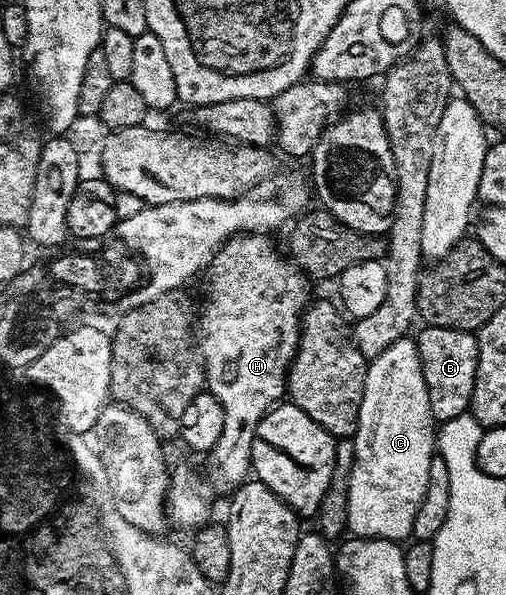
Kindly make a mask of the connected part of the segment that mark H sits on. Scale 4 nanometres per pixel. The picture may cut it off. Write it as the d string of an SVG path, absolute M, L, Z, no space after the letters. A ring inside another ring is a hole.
M237 233L234 237L229 237L223 245L217 249L215 255L206 266L208 273L208 282L204 285L204 310L200 313L200 341L198 337L198 356L204 367L204 380L206 382L207 392L212 393L218 399L222 407L224 416L224 430L218 435L218 443L210 450L208 461L208 485L216 493L225 493L231 495L236 492L239 485L249 480L252 473L252 444L256 428L261 419L268 414L277 405L281 404L286 397L286 386L288 383L288 369L296 357L296 348L300 345L300 327L304 310L310 304L310 298L313 296L310 284L310 278L307 273L303 273L300 266L292 260L291 256L285 255L278 246L272 242L273 238L267 233Z

